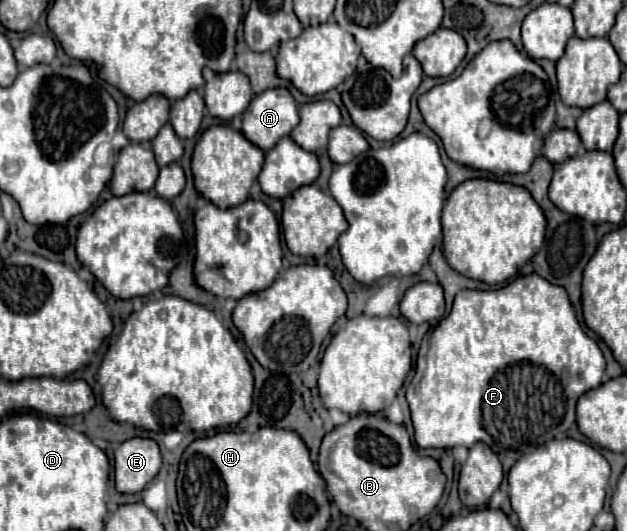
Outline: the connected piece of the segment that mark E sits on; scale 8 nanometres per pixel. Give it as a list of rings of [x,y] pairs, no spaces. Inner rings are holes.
[[[132,438],[114,452],[116,490],[122,494],[140,492],[160,470],[160,448],[150,438]]]

